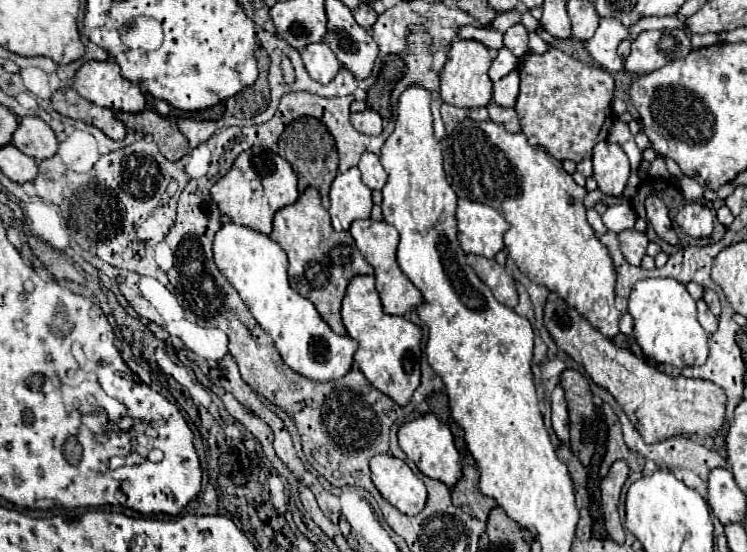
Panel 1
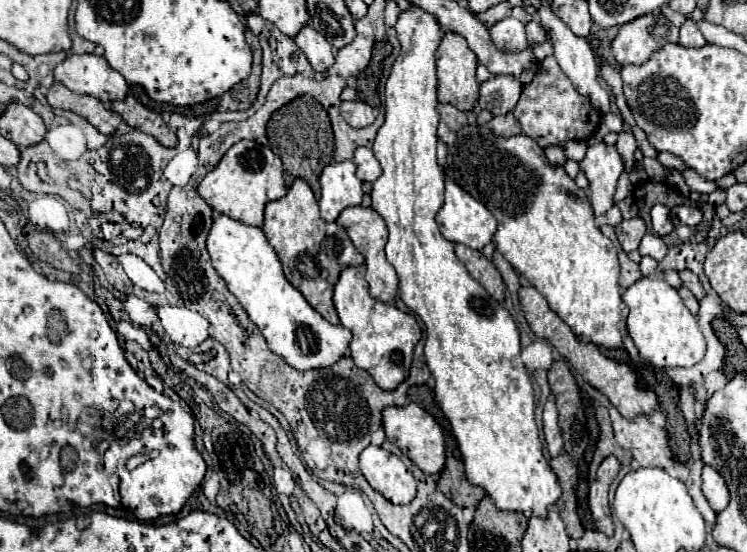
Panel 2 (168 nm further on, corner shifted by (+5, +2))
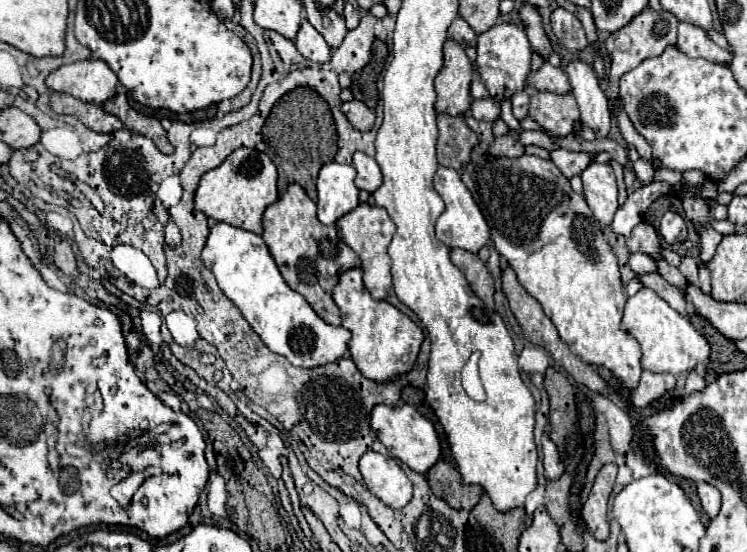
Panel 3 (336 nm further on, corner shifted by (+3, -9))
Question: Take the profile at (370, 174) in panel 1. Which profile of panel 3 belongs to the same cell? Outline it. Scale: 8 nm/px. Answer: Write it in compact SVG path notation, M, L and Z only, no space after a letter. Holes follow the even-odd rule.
M355 153L353 155L353 167L357 169L355 185L359 189L365 189L365 191L373 193L373 191L377 191L381 187L383 177L381 177L381 169L379 169L375 159L367 157L365 153Z

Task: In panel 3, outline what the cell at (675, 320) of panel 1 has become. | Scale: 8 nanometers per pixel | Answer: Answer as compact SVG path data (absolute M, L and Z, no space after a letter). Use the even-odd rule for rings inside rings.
M647 287L627 299L621 327L639 341L643 353L641 365L647 371L681 375L693 371L697 365L703 365L709 359L709 343L705 337L701 337L701 333L683 315L671 309L667 301Z

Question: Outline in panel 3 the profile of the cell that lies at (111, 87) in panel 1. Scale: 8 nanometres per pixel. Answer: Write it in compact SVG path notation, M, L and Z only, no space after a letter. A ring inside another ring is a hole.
M85 59L63 65L55 69L45 83L51 91L61 91L93 105L103 105L113 99L119 89L117 75L101 59Z

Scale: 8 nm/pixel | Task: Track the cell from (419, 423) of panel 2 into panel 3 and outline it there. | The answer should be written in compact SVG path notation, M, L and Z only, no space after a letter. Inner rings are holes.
M379 405L371 411L371 429L377 433L379 441L387 447L389 455L393 459L399 459L405 463L411 471L425 475L439 459L441 447L435 433L435 427L431 421L427 421L413 405L399 405L399 407L387 407Z

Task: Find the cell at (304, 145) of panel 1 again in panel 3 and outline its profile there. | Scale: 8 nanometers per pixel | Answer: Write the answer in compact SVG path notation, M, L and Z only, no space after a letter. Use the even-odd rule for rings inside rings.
M297 87L273 107L263 127L263 139L271 141L269 155L279 169L279 193L283 195L289 183L299 183L315 201L315 181L319 169L325 163L331 163L337 153L337 133L327 103L309 87Z

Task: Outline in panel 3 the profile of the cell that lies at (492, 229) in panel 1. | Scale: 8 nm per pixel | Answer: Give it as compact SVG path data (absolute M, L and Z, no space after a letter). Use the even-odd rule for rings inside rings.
M439 167L433 179L435 191L443 197L445 201L445 211L439 215L437 225L435 225L435 235L439 241L443 241L447 247L461 247L469 253L479 253L481 247L491 243L491 229L483 217L483 213L479 211L477 203L473 201L471 193L467 191L467 187L463 185L459 173L453 167Z

